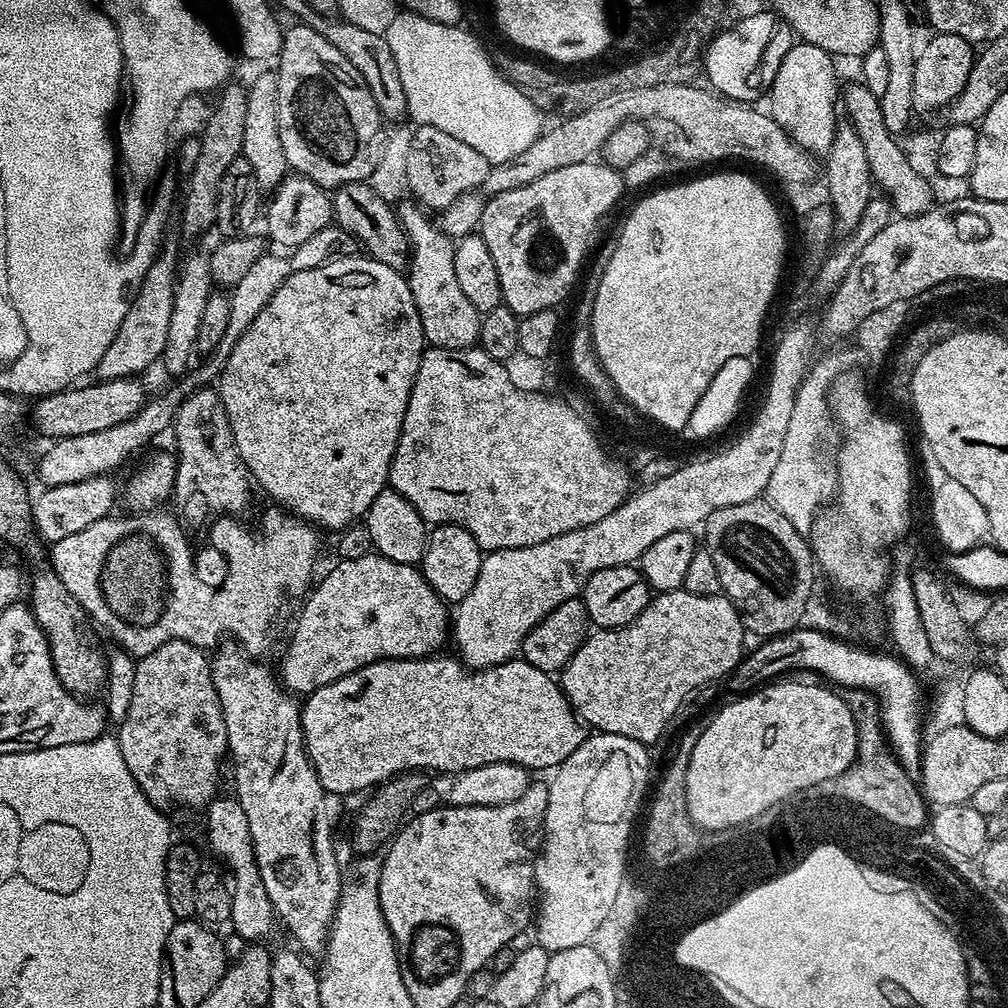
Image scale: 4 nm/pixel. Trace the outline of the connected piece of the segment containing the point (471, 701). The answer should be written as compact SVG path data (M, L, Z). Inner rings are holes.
M444 655L420 656L417 660L379 660L366 665L365 668L360 668L354 674L346 674L322 686L305 699L308 701L303 701L300 721L304 726L304 749L308 751L310 762L325 792L333 797L348 796L351 792L365 791L364 793L367 793L397 774L406 773L409 770L423 770L428 774L434 774L434 772L455 774L470 770L474 766L486 766L490 762L510 762L529 770L535 770L535 768L552 770L563 760L570 758L570 754L574 754L578 746L582 746L582 742L586 739L585 725L578 719L575 710L564 696L563 688L549 673L538 670L538 666L530 666L523 658L513 658L489 668L465 670L455 655L452 655L453 657Z

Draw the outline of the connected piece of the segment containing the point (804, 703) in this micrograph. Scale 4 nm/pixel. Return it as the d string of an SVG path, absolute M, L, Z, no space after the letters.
M793 678L757 688L755 692L733 700L736 701L732 708L720 708L720 720L709 719L704 724L690 754L690 766L686 770L686 802L697 828L701 824L723 826L749 819L749 816L769 808L773 801L792 796L802 787L826 782L826 778L838 778L856 760L860 733L856 731L854 714L847 699L823 683L801 682Z

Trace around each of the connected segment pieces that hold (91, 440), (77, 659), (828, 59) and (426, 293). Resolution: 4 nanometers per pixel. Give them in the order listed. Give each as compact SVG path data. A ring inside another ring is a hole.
M182 378L177 381L178 386L172 386L162 395L145 401L138 414L126 422L118 423L109 429L100 430L95 434L75 435L55 441L52 447L40 456L37 461L37 477L45 487L54 485L69 485L72 482L85 481L88 478L109 475L122 465L132 454L142 449L153 436L173 427L178 410L182 402L195 392L196 384Z
M54 574L47 575L37 578L30 607L48 639L56 677L72 695L81 698L95 697L92 696L95 692L100 694L105 691L107 682L109 657L100 645L101 633L94 627L78 598L74 598L74 594L70 594L70 590L66 590L66 586L62 586L62 582Z
M803 42L793 43L792 49L782 58L778 74L770 89L772 108L770 115L792 136L798 146L813 154L827 154L834 142L838 116L838 88L836 92L836 64L831 52Z
M419 203L399 205L396 218L408 235L410 259L406 264L406 279L422 322L425 341L433 348L458 350L473 347L480 339L481 312L466 299L466 293L458 286L454 275L453 237L437 226Z

